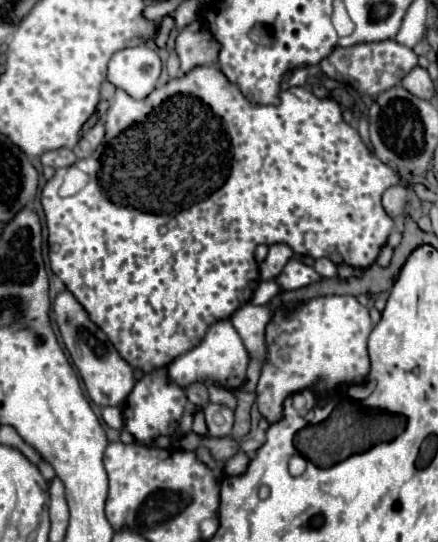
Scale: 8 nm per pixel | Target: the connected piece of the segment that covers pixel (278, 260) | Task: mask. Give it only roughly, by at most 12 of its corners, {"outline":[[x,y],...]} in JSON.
{"outline":[[287,244],[269,246],[259,268],[261,280],[281,274],[293,250]]}

